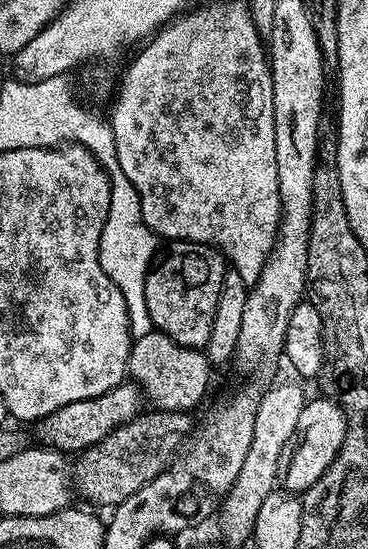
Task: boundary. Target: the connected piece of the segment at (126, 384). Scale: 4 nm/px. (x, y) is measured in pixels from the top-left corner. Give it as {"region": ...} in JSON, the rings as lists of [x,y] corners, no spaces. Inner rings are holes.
{"region":[[[125,379],[118,387],[98,395],[94,399],[66,403],[66,407],[58,407],[58,411],[47,413],[35,422],[36,437],[46,449],[58,449],[65,455],[79,455],[85,449],[94,447],[113,433],[119,425],[130,423],[140,416],[145,408],[146,398],[139,385]],[[144,405],[144,406],[143,406]],[[73,453],[73,454],[72,454]]]}

